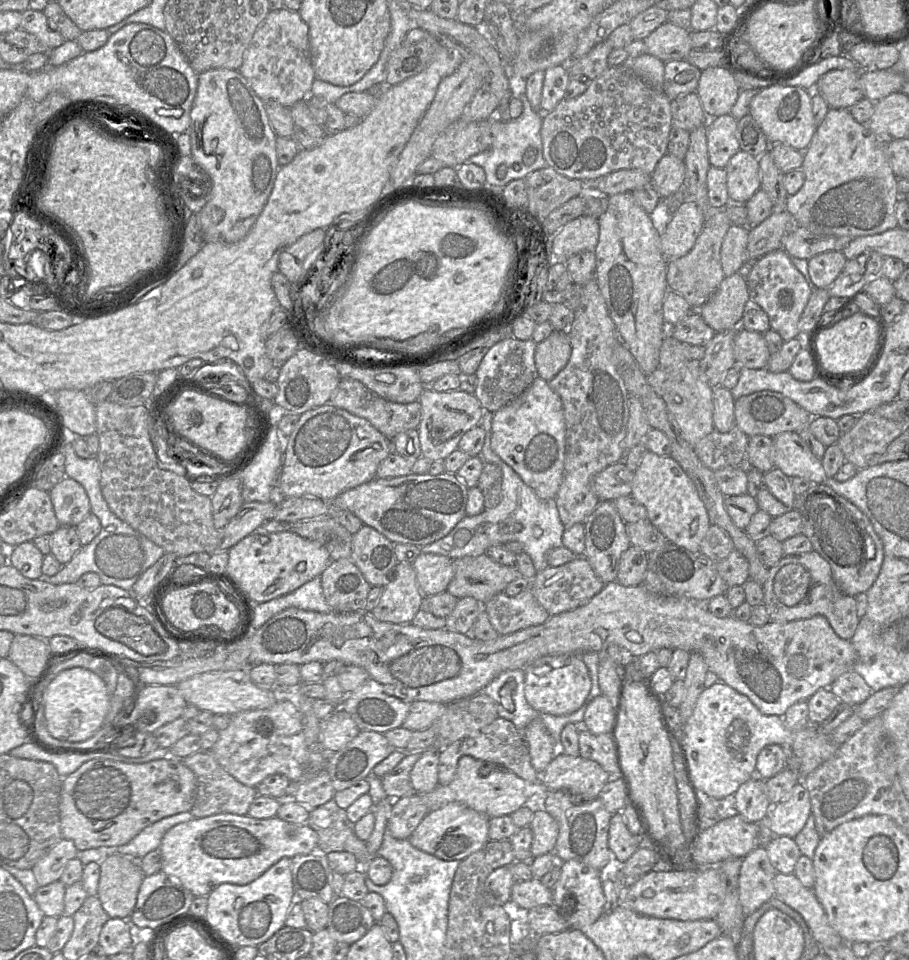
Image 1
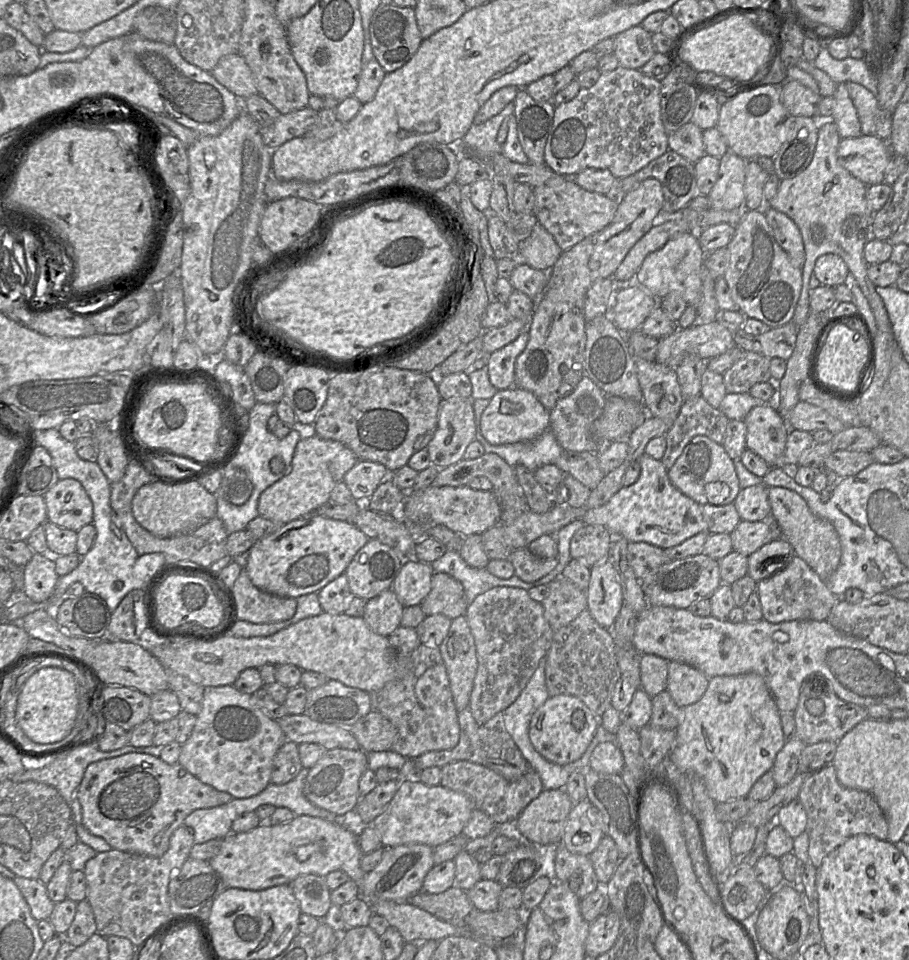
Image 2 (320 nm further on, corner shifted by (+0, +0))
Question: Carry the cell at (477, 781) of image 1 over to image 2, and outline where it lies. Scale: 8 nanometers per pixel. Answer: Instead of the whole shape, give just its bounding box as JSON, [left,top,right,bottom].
[371,777,474,848]

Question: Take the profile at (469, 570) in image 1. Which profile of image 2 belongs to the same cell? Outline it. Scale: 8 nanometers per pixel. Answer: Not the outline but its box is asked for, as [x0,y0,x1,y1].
[420,572,468,620]

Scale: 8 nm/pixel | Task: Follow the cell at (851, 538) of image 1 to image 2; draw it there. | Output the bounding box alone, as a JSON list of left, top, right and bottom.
[769,487,842,582]

